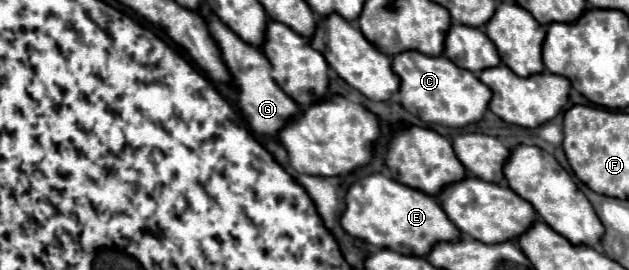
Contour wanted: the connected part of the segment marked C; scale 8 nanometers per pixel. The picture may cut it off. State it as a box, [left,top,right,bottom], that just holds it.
[393,50,491,128]

